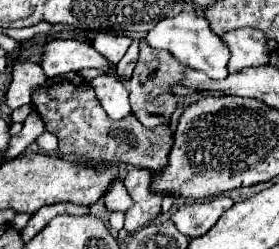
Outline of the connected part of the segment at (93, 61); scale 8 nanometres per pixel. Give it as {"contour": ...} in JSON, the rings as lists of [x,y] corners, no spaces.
{"contour":[[[53,40],[53,42],[45,44],[41,66],[49,78],[61,76],[71,70],[79,72],[83,68],[97,68],[105,74],[119,78],[121,82],[127,82],[127,78],[117,74],[115,64],[111,64],[107,58],[103,58],[91,46],[91,42],[83,42],[83,40]]]}

